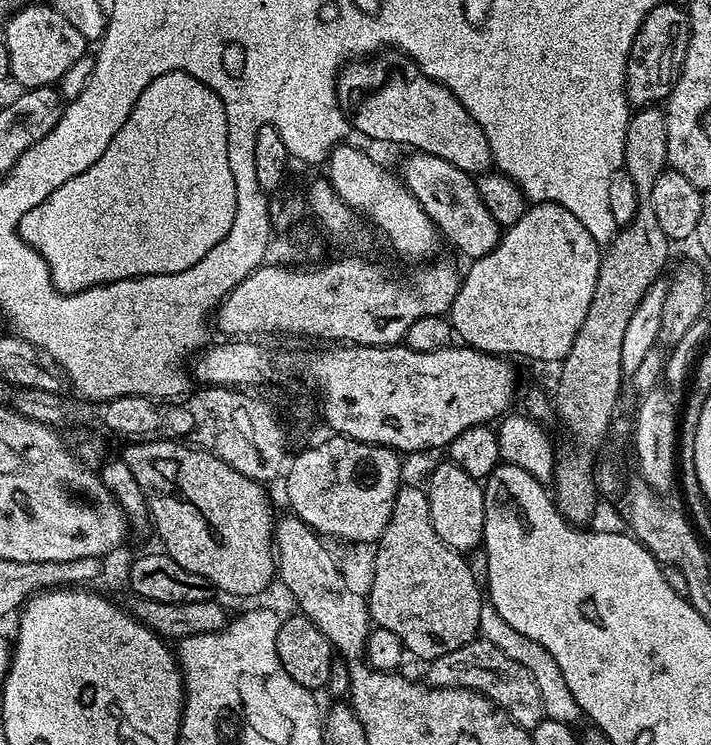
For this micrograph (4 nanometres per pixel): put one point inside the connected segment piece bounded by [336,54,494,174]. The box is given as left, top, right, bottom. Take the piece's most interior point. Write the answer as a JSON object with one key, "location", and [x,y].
{"location":[386,97]}

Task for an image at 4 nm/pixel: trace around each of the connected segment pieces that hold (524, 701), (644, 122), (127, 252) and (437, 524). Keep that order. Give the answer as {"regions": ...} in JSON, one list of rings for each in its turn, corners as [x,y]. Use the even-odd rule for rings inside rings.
{"regions":[[[[483,638],[470,641],[466,646],[458,646],[458,650],[450,650],[450,654],[442,654],[442,658],[431,661],[427,665],[427,683],[434,688],[465,688],[471,692],[481,692],[490,698],[518,726],[532,729],[538,722],[546,719],[542,706],[542,694],[538,694],[538,686],[534,683],[534,674],[526,670],[514,658],[502,654],[494,642]]],[[[649,106],[633,111],[628,117],[623,171],[630,174],[630,182],[634,182],[634,190],[638,190],[640,205],[629,224],[623,225],[603,249],[594,298],[590,298],[590,310],[586,310],[586,318],[582,318],[574,346],[570,346],[559,365],[560,381],[556,384],[556,396],[554,392],[554,412],[557,417],[560,415],[560,424],[568,435],[568,441],[555,449],[554,499],[556,509],[577,526],[587,525],[587,520],[596,512],[596,455],[608,436],[608,427],[612,424],[612,415],[620,400],[620,380],[625,379],[622,338],[626,334],[626,326],[646,290],[663,277],[660,275],[668,264],[670,242],[666,234],[662,234],[662,226],[654,215],[654,206],[650,204],[654,182],[658,174],[668,167],[664,108]]],[[[167,72],[150,82],[146,90],[138,98],[133,106],[130,118],[122,122],[122,130],[114,134],[110,146],[106,146],[106,154],[90,166],[90,170],[82,170],[78,178],[70,178],[70,182],[62,182],[46,202],[38,202],[34,210],[26,210],[26,214],[20,223],[20,236],[28,243],[46,262],[46,266],[52,275],[54,286],[59,292],[81,292],[87,288],[93,288],[99,284],[109,284],[119,280],[129,280],[135,276],[157,276],[158,274],[178,274],[182,270],[190,270],[226,234],[230,234],[230,226],[234,226],[234,214],[236,213],[236,187],[234,186],[234,174],[230,174],[230,154],[228,153],[228,119],[226,118],[226,106],[222,98],[214,90],[210,90],[198,78],[194,78],[189,72]]],[[[443,463],[429,474],[426,483],[430,522],[446,546],[467,554],[480,546],[484,538],[484,490],[481,481],[470,478],[457,464]]]]}

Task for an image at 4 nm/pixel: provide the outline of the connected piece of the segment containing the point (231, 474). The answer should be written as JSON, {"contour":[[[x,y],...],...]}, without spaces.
{"contour":[[[144,438],[129,444],[132,445],[122,452],[122,458],[126,466],[130,466],[130,474],[134,474],[148,499],[150,524],[156,527],[166,555],[174,558],[178,566],[194,574],[202,574],[202,578],[209,580],[217,593],[259,597],[278,572],[274,551],[278,516],[272,513],[272,504],[264,489],[267,487],[261,481],[246,478],[246,474],[238,474],[238,470],[222,462],[222,458],[178,440]]]}

